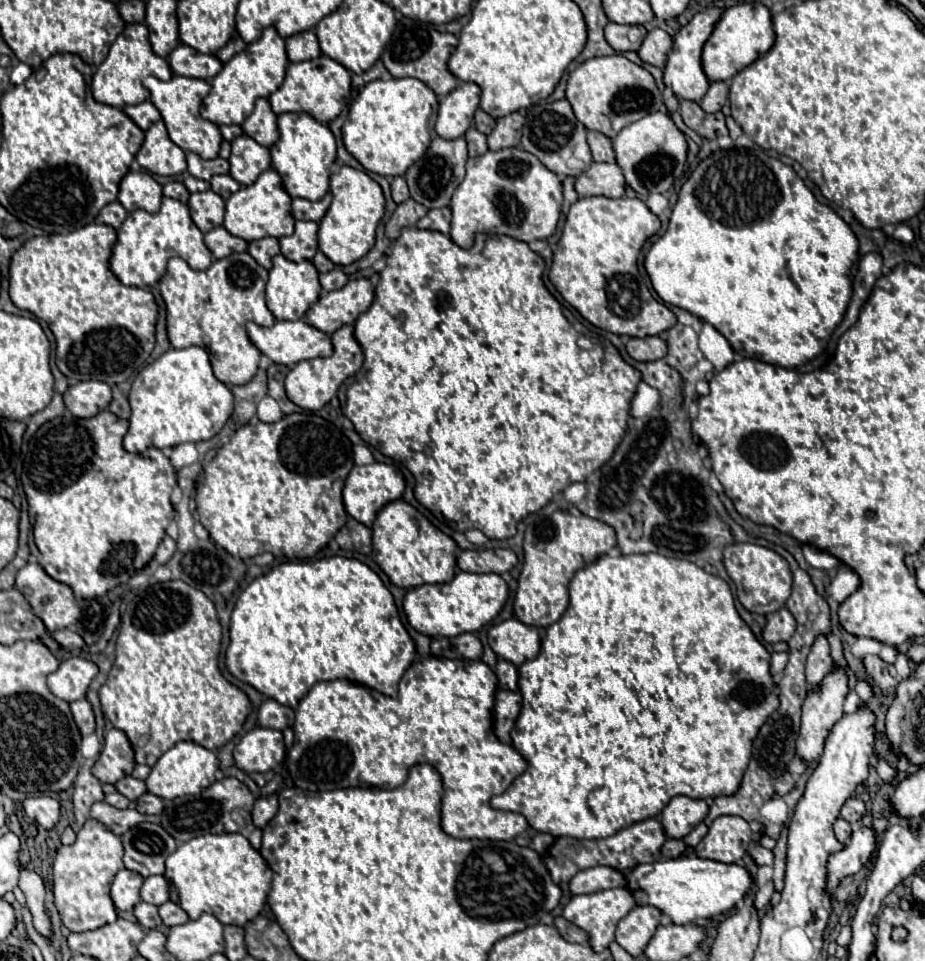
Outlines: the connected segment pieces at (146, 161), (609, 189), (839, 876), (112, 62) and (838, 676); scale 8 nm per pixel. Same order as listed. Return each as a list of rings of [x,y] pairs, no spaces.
[[[162,120],[152,124],[146,132],[146,140],[136,160],[142,168],[160,176],[176,176],[186,170],[186,154],[170,140]]]
[[[594,162],[586,172],[576,178],[578,196],[606,196],[622,198],[626,192],[626,180],[618,164]]]
[[[860,826],[858,830],[854,830],[844,850],[836,852],[828,860],[828,892],[834,894],[836,888],[840,886],[840,880],[844,880],[846,876],[858,872],[864,864],[868,864],[874,850],[876,850],[874,828]]]
[[[140,22],[138,24],[128,24],[124,28],[124,32],[110,46],[110,52],[108,52],[106,60],[96,68],[96,74],[92,78],[92,94],[98,102],[114,106],[114,108],[124,108],[128,104],[140,104],[150,96],[150,92],[142,84],[142,80],[148,74],[152,74],[160,80],[170,80],[172,78],[170,64],[164,58],[160,58],[158,54],[154,54],[154,50],[152,50],[152,44],[148,40],[146,24],[140,24]]]
[[[834,664],[834,668],[822,678],[822,682],[814,690],[808,692],[808,696],[806,696],[804,704],[802,704],[802,730],[800,730],[800,736],[796,740],[796,752],[806,762],[810,762],[812,758],[818,758],[822,754],[824,740],[826,740],[828,732],[832,730],[832,726],[844,714],[844,698],[846,698],[846,694],[848,694],[848,674],[838,664]]]

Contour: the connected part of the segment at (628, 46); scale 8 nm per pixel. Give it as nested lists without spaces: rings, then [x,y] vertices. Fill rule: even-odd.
[[[608,22],[606,26],[606,40],[608,44],[616,50],[616,52],[626,52],[626,50],[638,50],[644,36],[646,36],[646,28],[644,26],[636,26],[636,32],[640,32],[636,36],[636,40],[630,40],[628,38],[628,32],[630,32],[630,26],[622,26],[622,24],[616,24],[616,22]]]

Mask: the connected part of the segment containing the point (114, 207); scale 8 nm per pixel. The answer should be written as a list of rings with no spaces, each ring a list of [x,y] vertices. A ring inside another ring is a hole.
[[[110,202],[110,204],[106,204],[102,208],[98,220],[102,224],[108,224],[112,228],[118,228],[122,224],[122,220],[126,220],[126,216],[128,216],[128,212],[126,212],[126,208],[120,202]]]

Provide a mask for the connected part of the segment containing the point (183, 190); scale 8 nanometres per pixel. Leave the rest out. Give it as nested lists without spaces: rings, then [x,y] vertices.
[[[168,182],[168,184],[164,186],[164,196],[176,198],[176,200],[180,200],[180,202],[188,202],[190,192],[188,192],[188,188],[184,186],[184,182]]]

